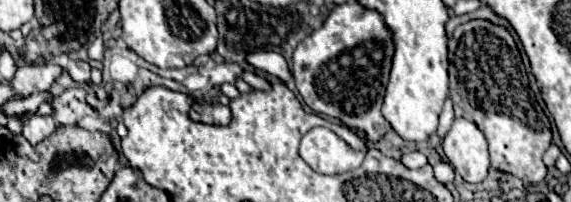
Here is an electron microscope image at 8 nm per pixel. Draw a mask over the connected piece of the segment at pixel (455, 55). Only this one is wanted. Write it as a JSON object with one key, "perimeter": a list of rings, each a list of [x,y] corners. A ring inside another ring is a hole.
{"perimeter":[[[473,19],[463,25],[457,25],[449,39],[449,61],[451,61],[451,77],[449,77],[449,99],[453,101],[453,109],[457,117],[471,119],[487,137],[491,165],[499,171],[511,173],[525,183],[539,183],[547,175],[547,167],[543,163],[543,153],[553,143],[551,125],[541,105],[535,99],[535,93],[529,87],[527,71],[521,61],[521,53],[517,49],[515,39],[503,25],[495,25],[485,19]]]}

